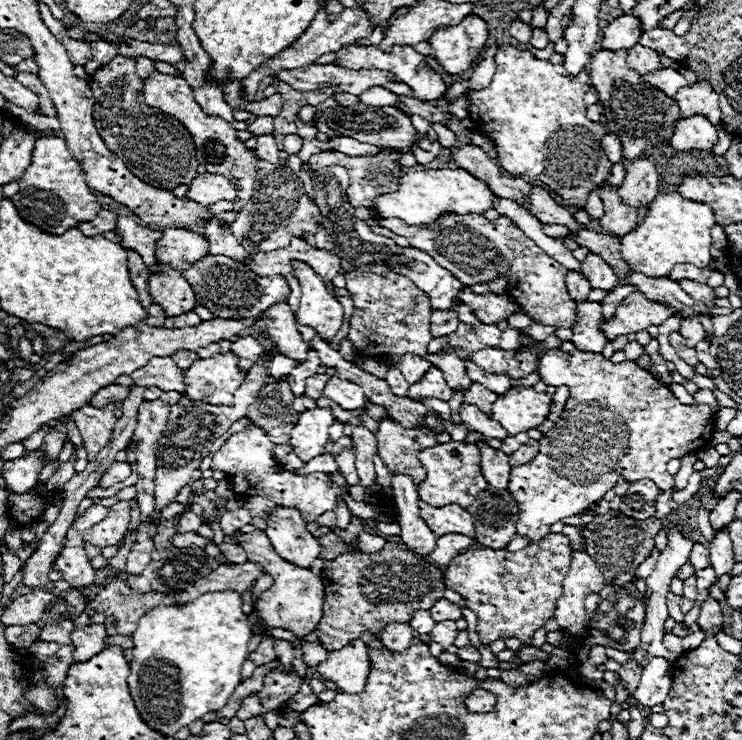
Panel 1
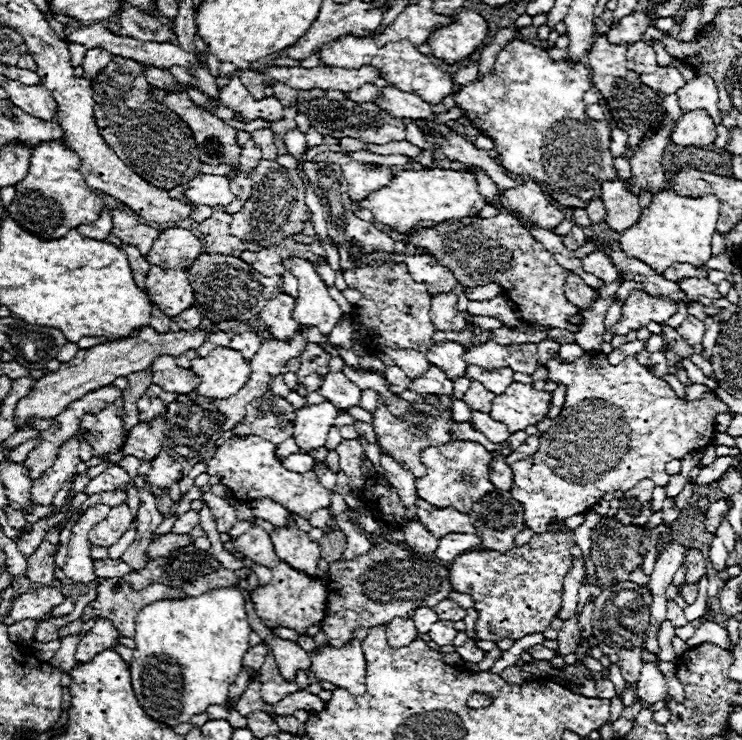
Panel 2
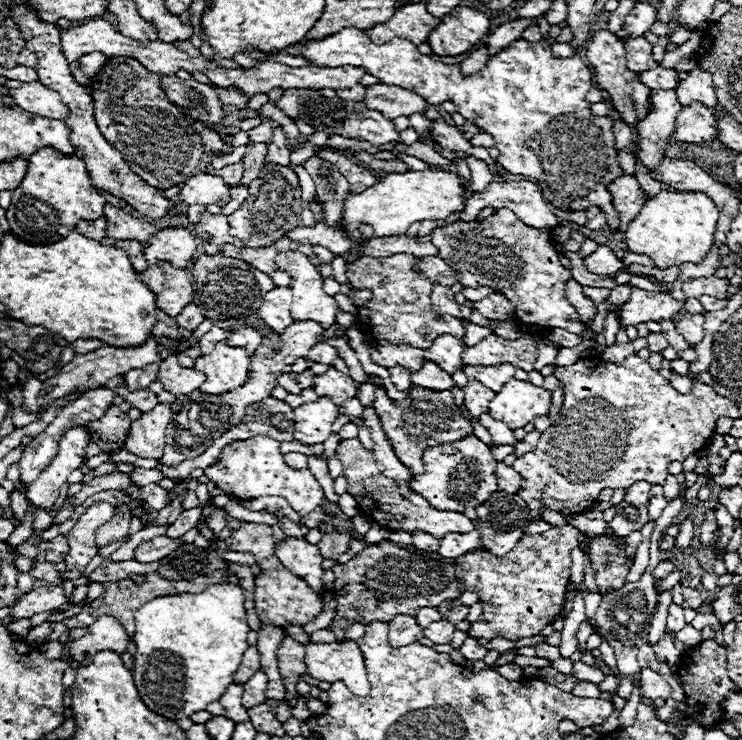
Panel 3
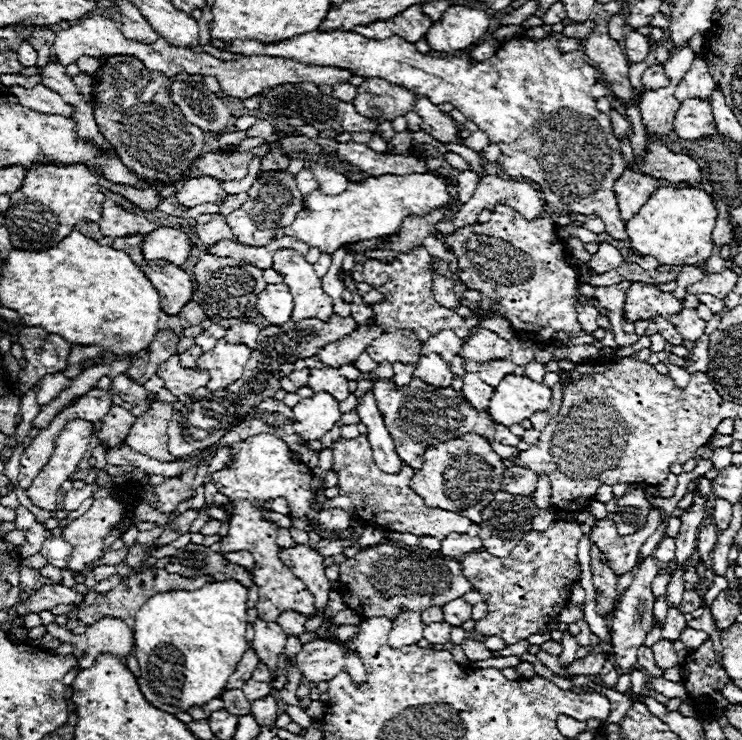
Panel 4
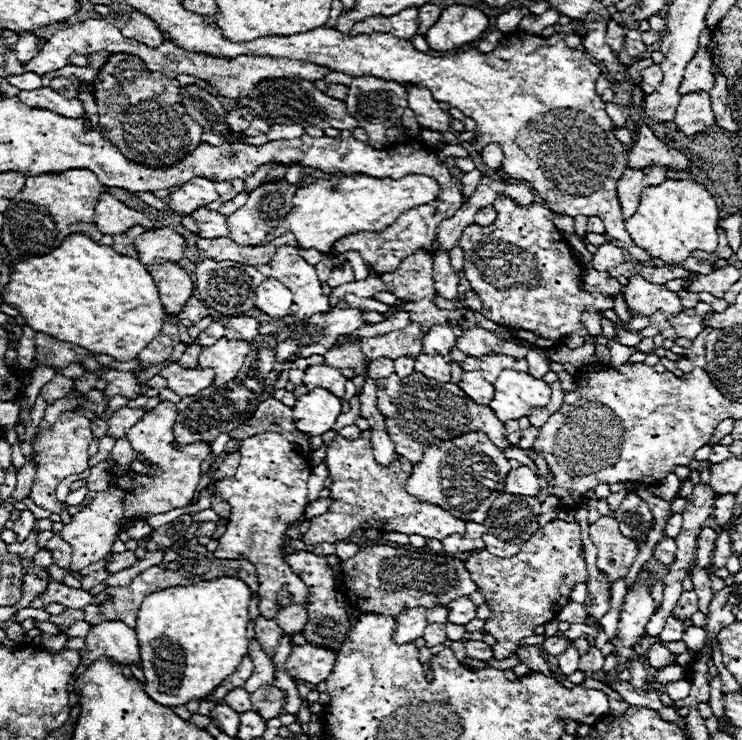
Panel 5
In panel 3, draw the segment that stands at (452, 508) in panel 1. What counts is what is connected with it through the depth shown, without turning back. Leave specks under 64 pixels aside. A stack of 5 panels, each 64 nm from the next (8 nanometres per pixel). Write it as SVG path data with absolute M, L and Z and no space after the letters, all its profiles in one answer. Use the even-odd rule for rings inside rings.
M358 438L354 440L340 440L338 448L336 448L336 456L340 458L342 466L344 466L344 476L348 480L348 492L356 498L360 512L366 514L372 522L378 522L382 528L386 530L424 530L432 536L436 536L438 540L444 538L450 532L458 532L458 534L466 534L474 530L474 524L468 516L460 514L460 512L452 512L452 510L436 510L432 508L422 496L414 494L412 500L406 500L400 492L398 486L392 478L386 478L378 468L376 462L372 458L372 452L368 452Z

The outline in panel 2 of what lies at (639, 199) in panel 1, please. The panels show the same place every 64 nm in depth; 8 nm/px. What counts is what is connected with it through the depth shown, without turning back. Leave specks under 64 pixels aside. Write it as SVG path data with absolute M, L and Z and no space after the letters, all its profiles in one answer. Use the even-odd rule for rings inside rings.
M660 94L664 100L664 108L666 108L666 118L660 126L660 130L652 136L644 138L644 144L640 146L640 150L634 152L634 156L630 158L630 168L632 168L632 176L626 180L628 188L640 196L644 190L656 194L662 190L664 186L664 172L662 172L662 154L666 144L670 144L670 132L674 122L682 116L682 110L678 106L678 96L676 94Z

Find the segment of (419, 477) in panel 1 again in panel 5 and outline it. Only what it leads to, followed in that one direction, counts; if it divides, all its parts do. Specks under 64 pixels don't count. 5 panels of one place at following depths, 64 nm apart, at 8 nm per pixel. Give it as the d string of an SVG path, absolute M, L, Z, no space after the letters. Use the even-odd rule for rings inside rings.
M414 372L408 376L408 380L398 380L396 374L388 378L376 380L378 388L378 408L384 412L386 428L390 434L390 440L396 446L396 452L404 456L408 462L418 464L422 460L424 448L428 444L436 444L440 440L452 440L452 436L462 436L464 432L486 432L498 448L510 446L504 440L504 424L496 418L496 414L488 406L480 406L464 392L448 382L448 384L436 384L434 380L428 380L426 376L420 376Z

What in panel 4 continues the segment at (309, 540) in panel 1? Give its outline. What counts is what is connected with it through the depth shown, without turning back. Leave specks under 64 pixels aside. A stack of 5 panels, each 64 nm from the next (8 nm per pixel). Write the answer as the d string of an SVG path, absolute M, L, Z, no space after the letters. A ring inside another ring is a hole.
M296 544L292 548L280 548L280 560L292 570L294 576L308 584L308 590L316 600L316 610L320 612L330 594L330 580L324 574L324 558L314 548Z

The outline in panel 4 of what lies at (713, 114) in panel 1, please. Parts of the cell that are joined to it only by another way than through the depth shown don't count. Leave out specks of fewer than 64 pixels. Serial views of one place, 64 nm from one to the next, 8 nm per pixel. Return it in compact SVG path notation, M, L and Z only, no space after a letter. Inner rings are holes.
M700 56L692 62L692 68L686 72L686 76L682 78L682 82L676 88L676 96L680 98L680 102L688 100L688 98L700 98L700 100L708 100L714 92L714 80L708 72L708 64L706 60L702 60Z

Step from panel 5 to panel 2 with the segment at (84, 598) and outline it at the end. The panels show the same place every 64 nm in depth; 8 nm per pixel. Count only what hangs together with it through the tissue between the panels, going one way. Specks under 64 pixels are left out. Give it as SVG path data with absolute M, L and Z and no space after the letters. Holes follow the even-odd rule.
M34 588L18 598L14 598L8 614L4 616L4 624L16 624L22 620L40 620L44 614L48 614L54 606L62 604L64 596L56 588Z

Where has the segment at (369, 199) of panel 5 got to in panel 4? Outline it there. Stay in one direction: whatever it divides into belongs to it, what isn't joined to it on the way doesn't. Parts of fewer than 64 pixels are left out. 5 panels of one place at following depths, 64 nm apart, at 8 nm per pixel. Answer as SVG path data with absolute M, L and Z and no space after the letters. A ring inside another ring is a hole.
M424 172L406 176L368 176L364 184L350 182L346 192L342 192L340 196L324 196L320 194L320 190L314 190L306 196L310 216L306 216L304 210L298 212L296 220L288 228L282 228L276 236L294 236L304 244L310 244L310 248L320 248L322 252L332 254L362 240L390 236L402 226L404 218L412 214L426 216L428 212L448 206L452 200L448 194L448 186L448 178Z

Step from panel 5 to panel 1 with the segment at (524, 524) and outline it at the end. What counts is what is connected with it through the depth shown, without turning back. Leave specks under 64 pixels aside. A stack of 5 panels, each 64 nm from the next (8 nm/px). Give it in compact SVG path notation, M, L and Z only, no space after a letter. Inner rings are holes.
M488 488L480 492L468 512L472 514L476 542L486 548L504 550L516 534L518 504L508 490Z

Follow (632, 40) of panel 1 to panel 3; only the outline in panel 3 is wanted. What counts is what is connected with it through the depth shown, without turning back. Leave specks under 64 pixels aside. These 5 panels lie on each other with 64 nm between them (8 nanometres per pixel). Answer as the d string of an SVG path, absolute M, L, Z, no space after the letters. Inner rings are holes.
M636 4L636 8L630 12L630 16L624 20L624 26L620 32L616 32L618 40L636 38L650 30L650 26L656 22L656 6L652 4Z

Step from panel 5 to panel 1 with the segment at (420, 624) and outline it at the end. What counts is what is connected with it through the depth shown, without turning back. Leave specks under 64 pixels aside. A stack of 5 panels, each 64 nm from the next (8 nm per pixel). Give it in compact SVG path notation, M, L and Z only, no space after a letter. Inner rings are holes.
M388 624L384 628L384 632L380 634L384 648L388 648L392 652L406 650L412 638L414 638L414 632L412 632L410 624Z

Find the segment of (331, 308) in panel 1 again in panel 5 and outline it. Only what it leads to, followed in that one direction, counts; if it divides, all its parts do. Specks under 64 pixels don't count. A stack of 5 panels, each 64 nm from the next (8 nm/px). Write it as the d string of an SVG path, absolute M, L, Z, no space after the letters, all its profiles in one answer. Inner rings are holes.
M280 246L270 260L272 276L280 280L292 292L292 308L290 316L306 320L314 314L330 312L330 300L322 294L322 282L316 276L312 264L308 264L298 248Z

